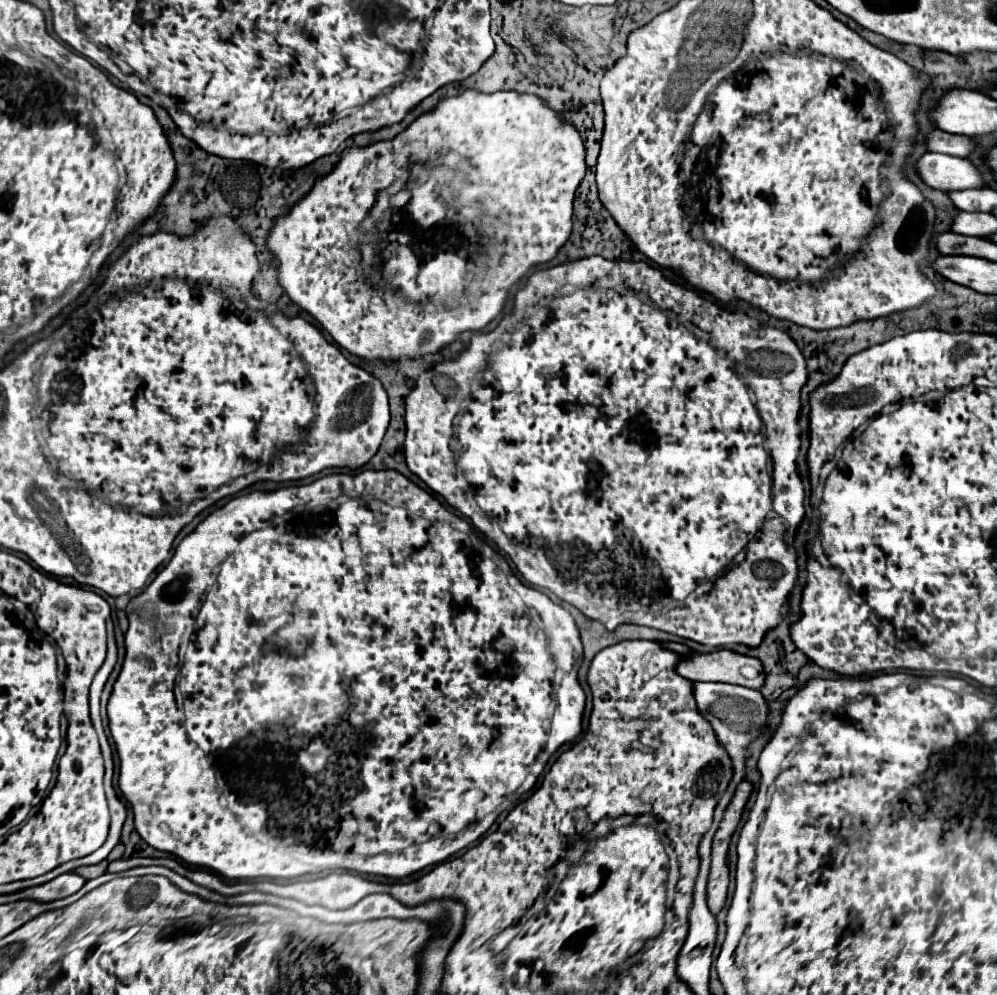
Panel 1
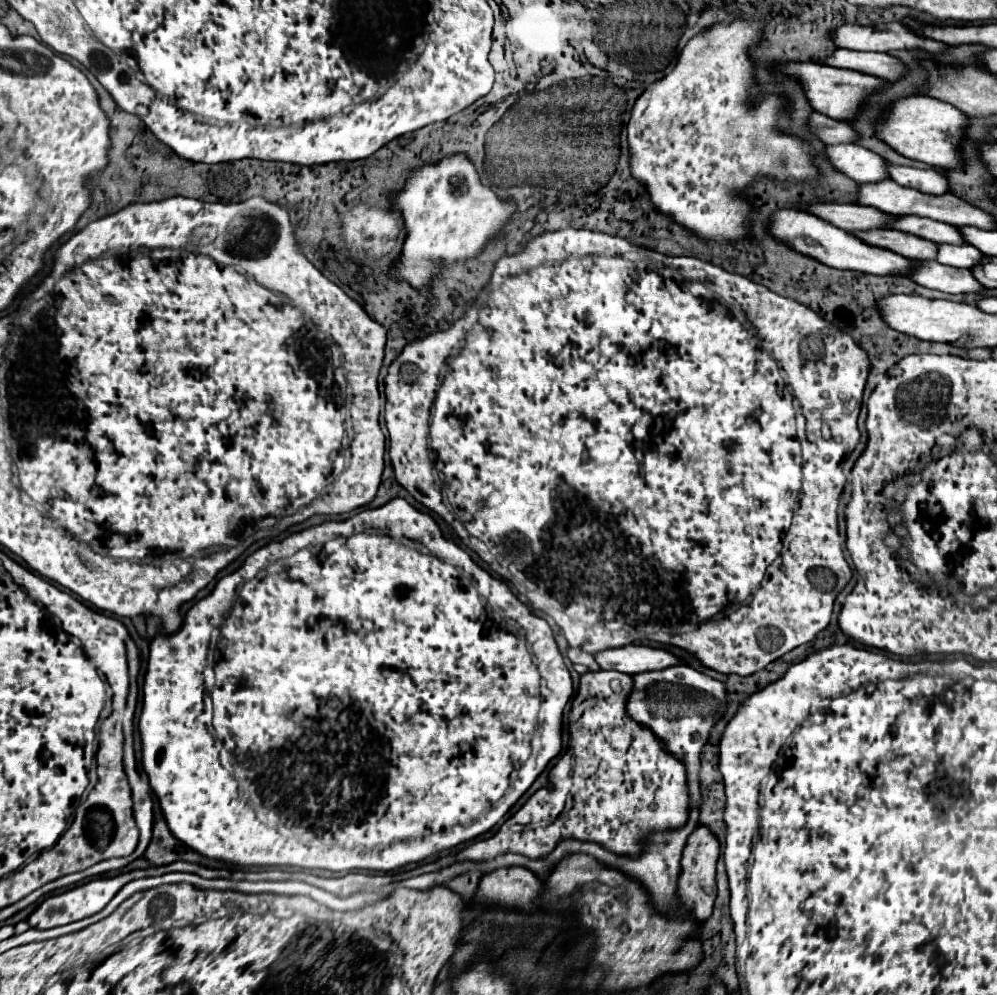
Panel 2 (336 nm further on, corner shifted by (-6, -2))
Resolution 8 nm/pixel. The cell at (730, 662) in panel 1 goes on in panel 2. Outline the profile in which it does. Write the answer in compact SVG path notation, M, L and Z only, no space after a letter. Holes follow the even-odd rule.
M624 645L606 649L594 655L600 669L614 669L626 675L636 675L642 671L656 671L662 667L670 667L674 663L682 663L678 657L664 649L654 649L646 645Z

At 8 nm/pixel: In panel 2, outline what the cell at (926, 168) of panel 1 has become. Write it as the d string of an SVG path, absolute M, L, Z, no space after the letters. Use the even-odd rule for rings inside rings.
M840 143L840 145L826 145L824 157L832 163L834 169L844 173L846 177L854 179L856 183L874 183L878 179L886 179L888 161L872 151L854 145L854 143Z

